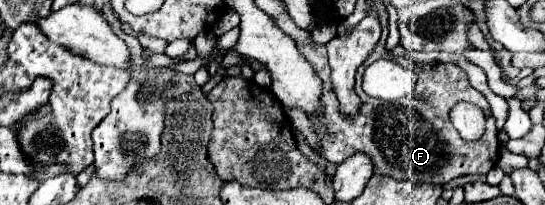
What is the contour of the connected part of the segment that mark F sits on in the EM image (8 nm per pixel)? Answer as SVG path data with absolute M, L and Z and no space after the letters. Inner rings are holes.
M383 28L377 48L357 70L355 92L361 98L361 108L353 118L343 116L339 112L339 100L333 90L323 94L325 114L321 122L317 120L311 120L311 122L313 122L313 128L319 132L325 158L335 164L341 164L349 156L363 152L371 158L375 174L391 176L397 180L409 180L415 184L427 182L437 186L445 186L453 178L467 176L467 174L487 174L491 168L495 168L499 160L499 140L497 140L495 118L491 116L489 102L485 100L485 96L467 82L467 74L455 64L415 64L415 74L421 74L421 76L417 76L413 108L405 108L405 102L383 102L383 100L367 96L361 88L361 78L365 68L385 56L387 56L387 48L385 48L385 28ZM457 102L477 104L487 114L487 126L485 126L483 138L475 142L465 142L459 136L459 132L453 128L449 120L449 110Z

